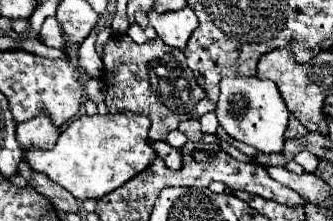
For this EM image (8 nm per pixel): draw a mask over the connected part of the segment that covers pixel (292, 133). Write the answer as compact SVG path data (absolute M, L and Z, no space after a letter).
M290 113L288 129L286 129L286 139L302 139L302 137L306 137L306 135L308 135L306 127L302 127L302 123L300 123L300 121L296 121L296 119L294 119L294 115Z

